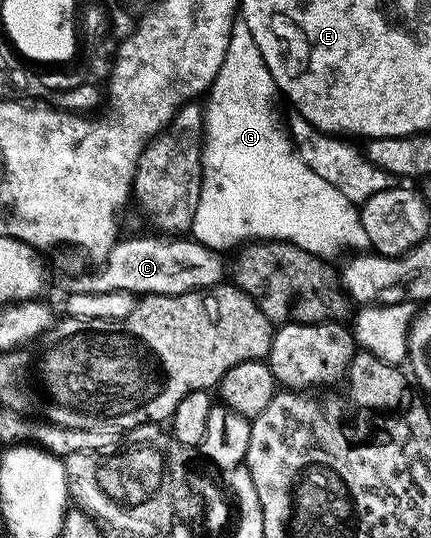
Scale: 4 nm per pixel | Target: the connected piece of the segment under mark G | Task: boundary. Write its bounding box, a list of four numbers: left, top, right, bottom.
[192,21,369,261]

